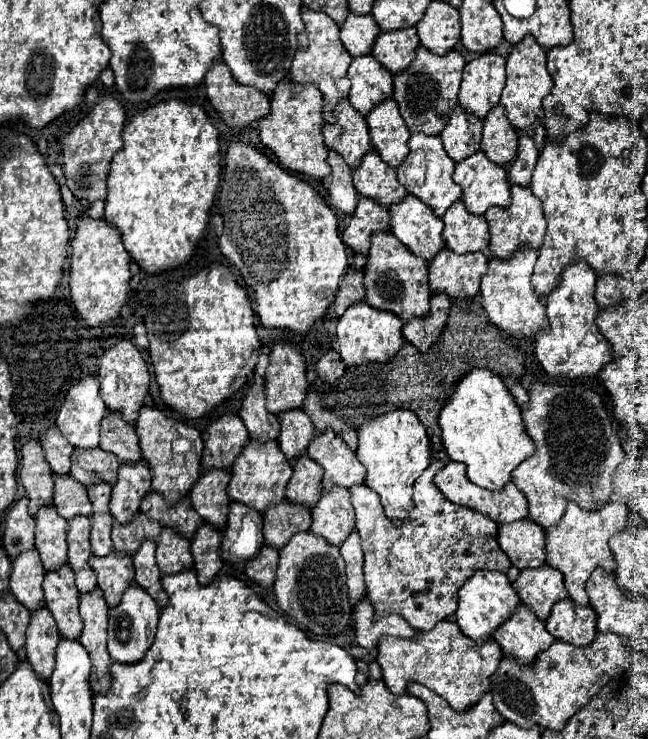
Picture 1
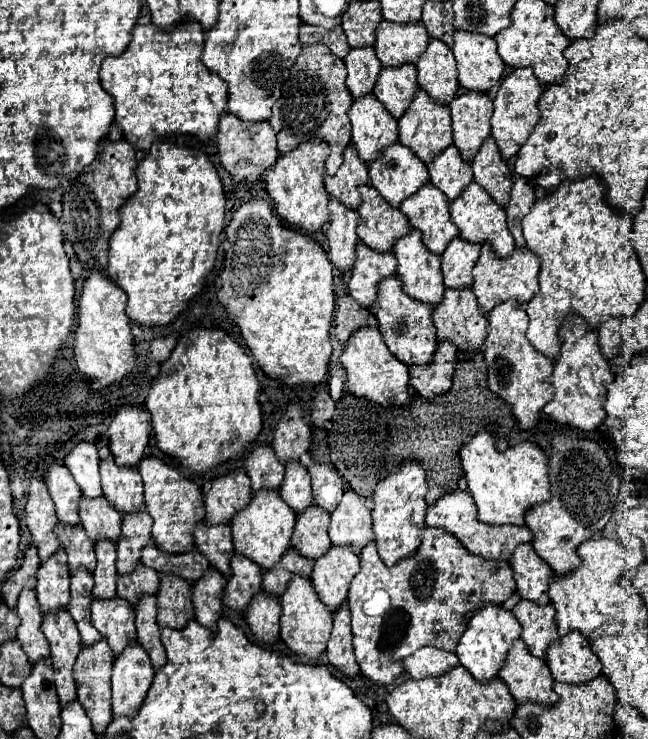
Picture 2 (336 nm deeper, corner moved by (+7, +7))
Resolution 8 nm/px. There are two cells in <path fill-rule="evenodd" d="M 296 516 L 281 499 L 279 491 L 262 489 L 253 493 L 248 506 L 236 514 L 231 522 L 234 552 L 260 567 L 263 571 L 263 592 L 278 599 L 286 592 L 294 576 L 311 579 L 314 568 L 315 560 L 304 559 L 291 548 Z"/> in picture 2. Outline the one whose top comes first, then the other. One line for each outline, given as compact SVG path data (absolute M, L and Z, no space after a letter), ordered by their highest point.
M262 489L253 493L248 506L236 514L231 522L234 552L245 556L247 560L252 560L261 571L271 571L291 548L296 516L296 513L281 499L279 491Z
M289 548L276 567L263 572L263 592L279 599L294 576L311 579L314 562L312 559L304 559L294 548Z

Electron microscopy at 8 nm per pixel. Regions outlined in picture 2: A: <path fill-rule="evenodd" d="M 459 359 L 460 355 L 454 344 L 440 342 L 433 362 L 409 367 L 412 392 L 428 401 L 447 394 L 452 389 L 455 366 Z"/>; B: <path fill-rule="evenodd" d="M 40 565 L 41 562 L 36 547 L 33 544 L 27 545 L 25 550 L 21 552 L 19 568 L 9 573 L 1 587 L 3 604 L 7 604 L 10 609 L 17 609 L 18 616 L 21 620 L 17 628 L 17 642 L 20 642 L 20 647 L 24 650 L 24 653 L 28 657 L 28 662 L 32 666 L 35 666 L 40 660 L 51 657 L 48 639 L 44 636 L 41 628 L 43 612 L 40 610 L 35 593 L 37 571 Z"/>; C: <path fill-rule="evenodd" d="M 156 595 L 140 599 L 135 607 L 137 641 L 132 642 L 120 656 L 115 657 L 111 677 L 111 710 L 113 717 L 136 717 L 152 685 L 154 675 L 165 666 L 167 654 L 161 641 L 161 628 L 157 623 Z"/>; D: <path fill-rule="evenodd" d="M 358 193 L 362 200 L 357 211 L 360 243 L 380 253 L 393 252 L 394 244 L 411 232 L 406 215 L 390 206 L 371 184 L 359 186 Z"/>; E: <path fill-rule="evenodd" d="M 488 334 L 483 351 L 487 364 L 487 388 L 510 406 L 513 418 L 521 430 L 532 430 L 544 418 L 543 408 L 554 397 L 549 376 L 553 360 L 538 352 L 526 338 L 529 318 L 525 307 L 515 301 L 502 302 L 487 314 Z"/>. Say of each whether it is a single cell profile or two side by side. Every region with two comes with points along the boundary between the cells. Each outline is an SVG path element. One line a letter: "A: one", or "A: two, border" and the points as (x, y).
A: one
B: two, border (34, 590), (26, 587), (19, 594), (16, 603), (17, 608)
C: two, border (136, 641), (145, 651), (151, 666), (156, 671)
D: one
E: one

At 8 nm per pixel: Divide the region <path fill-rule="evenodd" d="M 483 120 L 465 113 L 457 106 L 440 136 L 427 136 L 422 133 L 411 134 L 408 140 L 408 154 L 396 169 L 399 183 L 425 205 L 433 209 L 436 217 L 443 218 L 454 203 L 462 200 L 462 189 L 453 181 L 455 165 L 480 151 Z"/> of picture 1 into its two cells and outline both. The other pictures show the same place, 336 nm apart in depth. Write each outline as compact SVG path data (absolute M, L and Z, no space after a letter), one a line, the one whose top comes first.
M460 106L453 110L440 137L445 152L454 163L460 163L480 151L482 128L483 120L479 117L465 113Z
M422 133L411 134L408 140L408 154L400 167L396 169L399 183L425 205L433 209L436 217L443 218L454 203L462 200L462 189L453 181L454 161L443 148L440 136L427 136Z

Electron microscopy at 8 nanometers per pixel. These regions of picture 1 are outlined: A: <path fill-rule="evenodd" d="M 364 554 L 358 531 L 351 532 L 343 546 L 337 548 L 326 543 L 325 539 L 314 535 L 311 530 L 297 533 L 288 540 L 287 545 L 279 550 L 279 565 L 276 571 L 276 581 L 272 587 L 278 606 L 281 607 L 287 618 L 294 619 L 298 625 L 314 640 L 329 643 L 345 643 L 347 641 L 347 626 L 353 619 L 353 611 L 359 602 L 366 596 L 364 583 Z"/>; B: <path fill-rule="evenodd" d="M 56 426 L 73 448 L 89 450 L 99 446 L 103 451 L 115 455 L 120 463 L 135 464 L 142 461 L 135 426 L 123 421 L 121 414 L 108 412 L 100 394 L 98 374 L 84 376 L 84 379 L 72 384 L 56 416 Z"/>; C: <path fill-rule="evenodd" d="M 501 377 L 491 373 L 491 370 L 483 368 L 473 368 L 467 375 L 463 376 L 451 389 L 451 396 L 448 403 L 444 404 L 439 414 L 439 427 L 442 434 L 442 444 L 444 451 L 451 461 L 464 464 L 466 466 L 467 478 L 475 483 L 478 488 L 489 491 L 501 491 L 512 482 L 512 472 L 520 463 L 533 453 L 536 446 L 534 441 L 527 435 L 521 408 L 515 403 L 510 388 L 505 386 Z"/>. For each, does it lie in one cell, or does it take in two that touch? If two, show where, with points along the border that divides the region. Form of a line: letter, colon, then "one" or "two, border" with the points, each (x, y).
A: two, border (340, 548), (340, 555), (345, 565), (347, 597), (353, 610)
B: two, border (108, 412), (101, 420), (99, 445)
C: one

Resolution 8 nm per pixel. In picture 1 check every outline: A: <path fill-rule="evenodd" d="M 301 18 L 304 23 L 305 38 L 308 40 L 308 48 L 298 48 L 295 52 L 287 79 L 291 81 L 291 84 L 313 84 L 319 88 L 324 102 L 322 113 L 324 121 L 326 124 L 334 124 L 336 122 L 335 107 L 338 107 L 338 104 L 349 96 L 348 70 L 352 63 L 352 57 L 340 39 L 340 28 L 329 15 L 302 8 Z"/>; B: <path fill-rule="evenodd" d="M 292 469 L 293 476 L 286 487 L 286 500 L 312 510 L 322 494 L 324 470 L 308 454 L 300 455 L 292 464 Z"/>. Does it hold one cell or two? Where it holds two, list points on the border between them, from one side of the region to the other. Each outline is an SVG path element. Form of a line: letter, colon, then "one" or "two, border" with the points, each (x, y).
A: one
B: one

